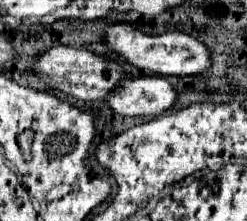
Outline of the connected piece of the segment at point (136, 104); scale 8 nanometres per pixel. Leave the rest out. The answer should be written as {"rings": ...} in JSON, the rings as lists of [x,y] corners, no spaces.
{"rings":[[[128,78],[106,102],[122,116],[158,116],[174,106],[176,90],[166,78]]]}

